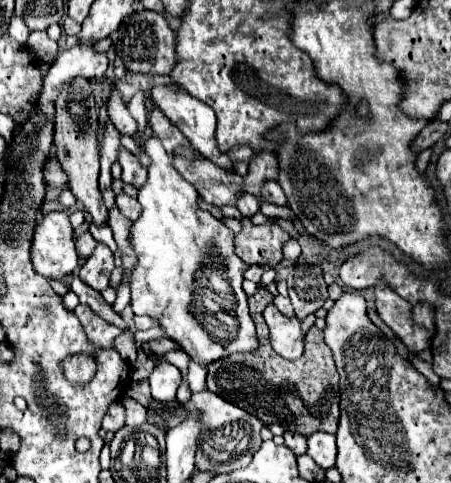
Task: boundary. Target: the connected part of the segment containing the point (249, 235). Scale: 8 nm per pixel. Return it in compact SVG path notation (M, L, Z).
M248 218L242 220L242 232L236 234L236 254L248 264L276 266L282 260L282 244L290 238L276 224L254 226Z

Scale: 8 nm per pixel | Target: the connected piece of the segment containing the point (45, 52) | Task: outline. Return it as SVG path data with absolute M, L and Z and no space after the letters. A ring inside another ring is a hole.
M30 32L30 38L28 38L28 50L36 56L36 58L46 58L46 56L56 56L58 54L58 44L48 38L46 32Z

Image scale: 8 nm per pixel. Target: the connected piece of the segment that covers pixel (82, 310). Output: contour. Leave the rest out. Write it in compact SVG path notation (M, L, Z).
M78 304L74 314L78 316L80 324L84 326L84 332L94 348L114 348L114 338L130 332L128 328L118 328L118 326L102 320L92 308L86 308L86 304Z

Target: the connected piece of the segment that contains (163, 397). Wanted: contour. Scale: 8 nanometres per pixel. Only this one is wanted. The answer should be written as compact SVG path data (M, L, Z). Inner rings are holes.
M158 364L150 378L150 388L152 388L152 396L158 402L174 402L176 400L176 390L182 382L182 374L176 366L172 364Z

